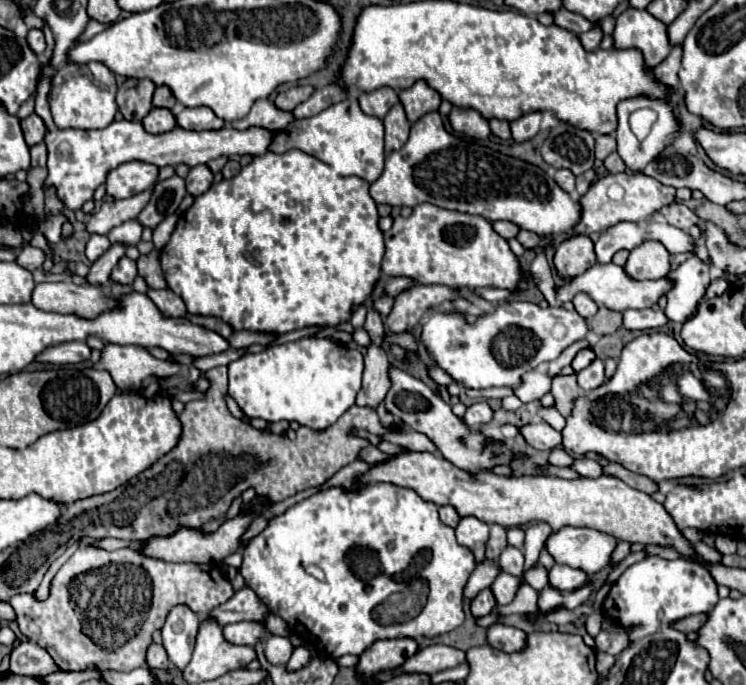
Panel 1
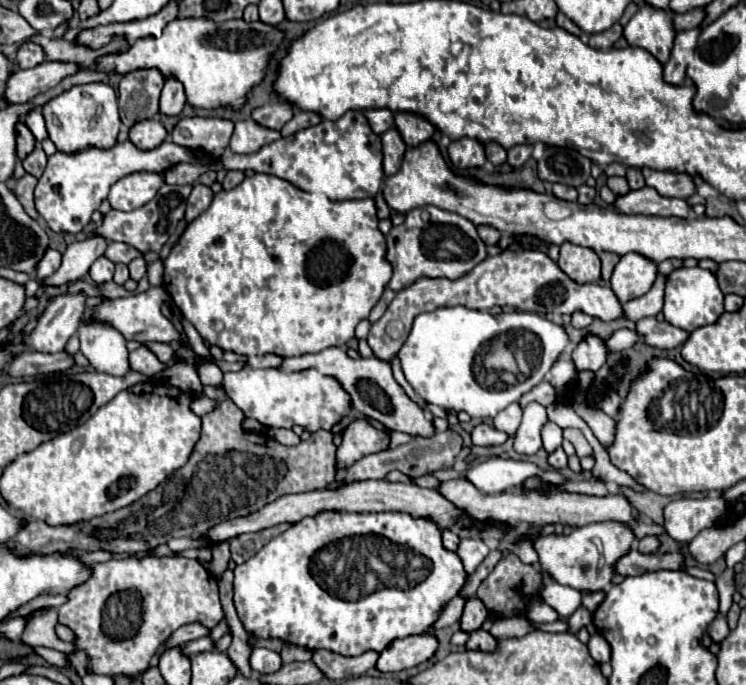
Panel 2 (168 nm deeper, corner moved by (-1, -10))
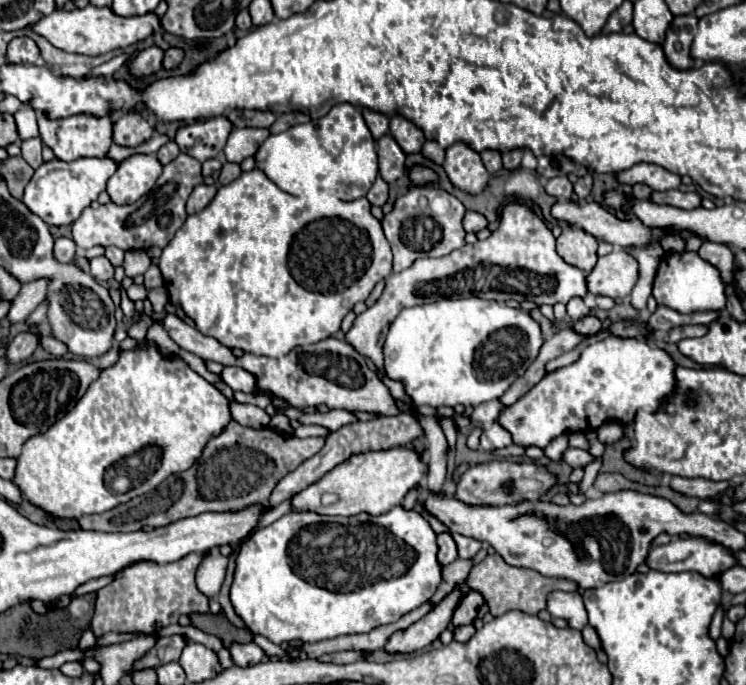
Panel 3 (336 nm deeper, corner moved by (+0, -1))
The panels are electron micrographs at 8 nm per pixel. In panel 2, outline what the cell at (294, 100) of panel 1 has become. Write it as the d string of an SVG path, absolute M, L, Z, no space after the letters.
M279 100L267 102L251 112L251 118L259 126L271 128L271 130L281 130L283 124L291 120L291 116L293 116L293 108L287 102L279 102Z

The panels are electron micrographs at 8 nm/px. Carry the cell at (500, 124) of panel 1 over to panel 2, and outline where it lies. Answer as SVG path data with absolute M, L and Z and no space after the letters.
M491 142L491 144L485 146L485 156L495 166L499 166L499 164L503 164L507 160L507 152L499 144L495 144L495 142Z

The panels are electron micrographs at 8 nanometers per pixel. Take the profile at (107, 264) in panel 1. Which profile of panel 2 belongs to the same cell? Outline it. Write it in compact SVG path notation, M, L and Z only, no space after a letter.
M85 294L57 296L39 316L37 326L23 336L23 344L35 352L61 352L67 340L77 332L85 310Z

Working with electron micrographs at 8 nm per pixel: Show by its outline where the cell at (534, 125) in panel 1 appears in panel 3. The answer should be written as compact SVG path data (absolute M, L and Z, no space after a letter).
M512 149L512 151L506 151L502 153L502 161L504 161L504 167L506 169L518 169L520 167L520 161L522 161L522 149Z

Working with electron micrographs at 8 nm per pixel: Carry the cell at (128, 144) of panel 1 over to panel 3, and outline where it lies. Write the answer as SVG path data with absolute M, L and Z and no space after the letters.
M56 157L52 161L42 163L30 183L26 185L22 201L26 207L36 213L44 223L48 225L70 225L74 223L82 211L98 199L98 195L106 189L108 177L118 169L120 163L116 163L110 157L80 157L78 161L58 161Z

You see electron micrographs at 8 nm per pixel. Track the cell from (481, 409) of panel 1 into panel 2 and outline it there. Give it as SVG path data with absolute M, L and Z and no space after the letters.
M479 424L479 426L475 426L475 430L471 432L471 438L473 438L473 444L475 444L475 446L499 446L499 444L505 444L509 436L507 436L505 432L495 430L493 426Z

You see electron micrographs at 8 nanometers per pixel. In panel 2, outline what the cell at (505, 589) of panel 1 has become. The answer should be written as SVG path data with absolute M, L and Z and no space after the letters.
M461 538L461 544L457 548L457 556L461 558L467 574L471 574L487 554L489 554L489 548L481 538Z

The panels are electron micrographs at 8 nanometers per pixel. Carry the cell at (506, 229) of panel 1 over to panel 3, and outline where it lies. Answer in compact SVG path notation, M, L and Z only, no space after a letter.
M468 211L466 213L466 217L464 217L464 229L470 233L478 233L478 231L482 231L482 229L486 229L488 227L488 221L486 221L486 217L484 215L480 215L480 213L474 213L474 211Z

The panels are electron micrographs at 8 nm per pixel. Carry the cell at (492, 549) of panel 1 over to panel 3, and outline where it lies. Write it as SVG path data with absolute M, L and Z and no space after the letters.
M456 559L454 563L446 565L442 569L442 583L440 583L436 595L430 599L430 603L438 603L442 597L446 597L448 593L452 593L456 587L462 589L462 591L468 591L466 577L470 575L472 567L474 567L474 563L468 561L468 559Z

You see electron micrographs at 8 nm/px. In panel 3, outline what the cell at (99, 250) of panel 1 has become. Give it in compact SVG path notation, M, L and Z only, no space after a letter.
M94 257L90 261L90 267L92 267L90 273L96 281L108 281L108 279L114 277L114 267L106 257Z

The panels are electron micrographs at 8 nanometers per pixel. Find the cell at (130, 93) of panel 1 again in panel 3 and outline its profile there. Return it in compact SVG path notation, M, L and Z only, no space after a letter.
M148 47L148 49L140 51L130 61L130 73L132 73L132 77L146 79L146 77L154 75L156 71L160 71L162 69L162 55L164 55L164 51L158 49L158 47Z

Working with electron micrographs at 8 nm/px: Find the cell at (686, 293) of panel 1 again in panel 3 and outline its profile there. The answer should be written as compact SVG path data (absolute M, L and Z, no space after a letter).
M666 253L660 261L652 295L656 297L658 305L666 305L678 313L696 313L696 311L722 311L726 307L726 295L722 287L722 279L708 261L702 261L698 253Z

